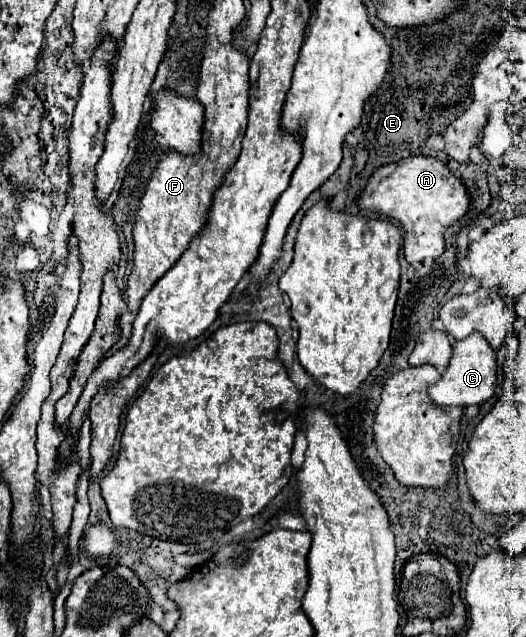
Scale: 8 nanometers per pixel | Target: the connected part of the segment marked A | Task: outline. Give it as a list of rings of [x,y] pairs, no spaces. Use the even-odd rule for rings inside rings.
[[[406,157],[374,169],[356,203],[360,209],[396,219],[402,227],[404,259],[416,263],[436,259],[444,253],[444,231],[464,217],[470,199],[464,183],[442,161],[432,157]]]

